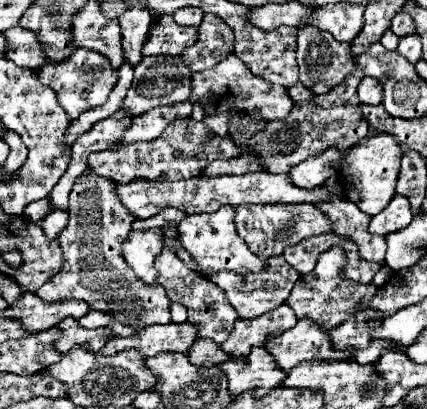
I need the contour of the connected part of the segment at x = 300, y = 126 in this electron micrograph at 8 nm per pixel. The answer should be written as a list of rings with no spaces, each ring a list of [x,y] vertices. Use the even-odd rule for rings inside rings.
[[[345,78],[341,84],[337,84],[337,88],[333,88],[333,92],[327,92],[325,96],[317,96],[309,102],[297,102],[287,118],[267,120],[265,126],[261,130],[257,130],[255,136],[249,140],[249,150],[257,156],[257,162],[265,168],[265,172],[287,174],[293,166],[307,160],[309,156],[317,156],[317,154],[321,154],[321,152],[325,152],[327,148],[333,148],[333,146],[339,148],[341,152],[345,152],[351,146],[355,146],[359,140],[363,140],[369,134],[369,124],[367,124],[367,120],[365,120],[365,116],[361,114],[361,108],[359,108],[361,106],[361,102],[357,98],[359,82],[361,82],[361,78]]]

